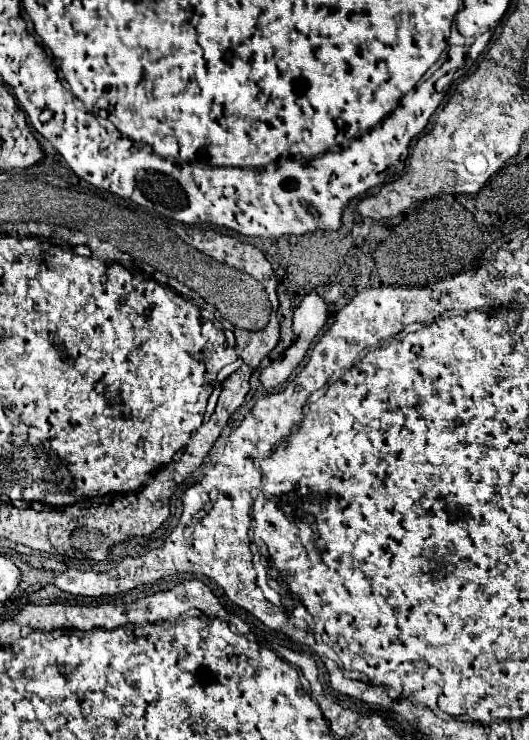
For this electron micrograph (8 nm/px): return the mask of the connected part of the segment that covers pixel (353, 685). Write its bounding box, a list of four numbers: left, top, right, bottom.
[324,660,370,700]

